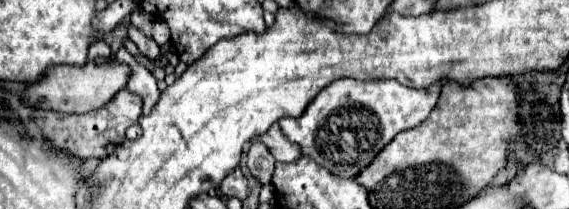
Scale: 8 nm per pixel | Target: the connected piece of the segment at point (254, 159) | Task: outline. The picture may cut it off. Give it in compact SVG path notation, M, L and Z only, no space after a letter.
M252 144L250 146L250 152L248 152L248 170L250 174L260 182L260 186L264 184L270 184L270 178L272 178L272 172L274 172L274 164L276 160L272 158L272 154L260 144Z

